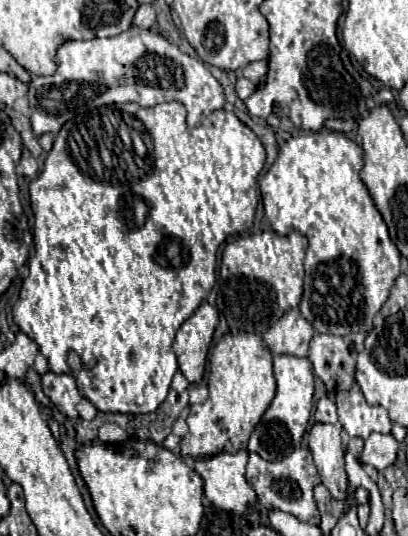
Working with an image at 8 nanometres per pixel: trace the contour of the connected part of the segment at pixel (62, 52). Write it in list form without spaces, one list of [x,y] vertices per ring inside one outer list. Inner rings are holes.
[[[138,26],[128,28],[126,32],[118,34],[116,38],[92,38],[92,40],[66,40],[58,48],[58,70],[52,76],[36,76],[28,84],[28,102],[30,102],[30,126],[36,138],[42,134],[60,132],[64,122],[68,122],[76,112],[88,112],[100,106],[113,106],[133,102],[150,108],[160,102],[182,102],[187,110],[187,124],[189,128],[198,128],[204,118],[220,110],[224,104],[224,92],[220,82],[212,76],[212,72],[198,60],[190,58],[188,54],[180,52],[176,44],[172,44],[166,36],[154,30],[144,30]],[[160,66],[164,66],[166,76],[158,74]]]

